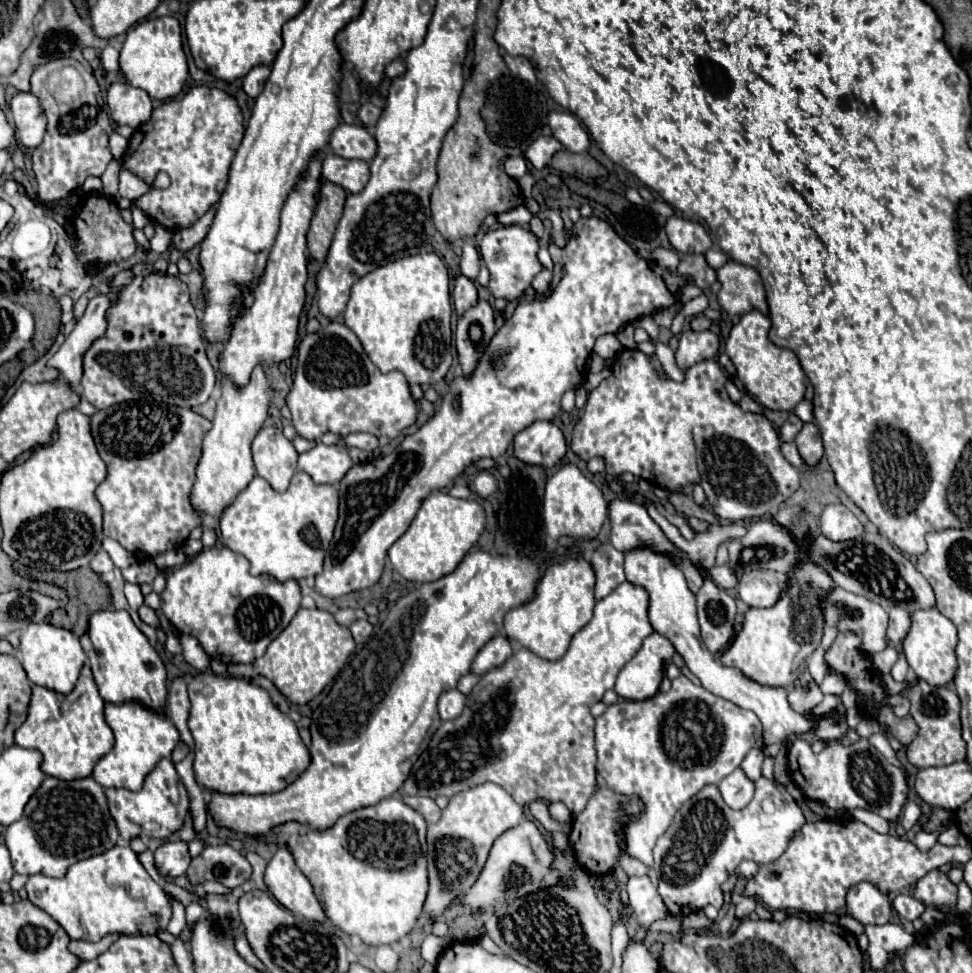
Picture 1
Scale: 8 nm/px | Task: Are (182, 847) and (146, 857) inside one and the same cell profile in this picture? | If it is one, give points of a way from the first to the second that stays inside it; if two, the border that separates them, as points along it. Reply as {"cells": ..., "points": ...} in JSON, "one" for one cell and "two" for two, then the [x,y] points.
{"cells":"two","points":[[154,853],[156,866],[158,867],[160,874],[164,878]]}

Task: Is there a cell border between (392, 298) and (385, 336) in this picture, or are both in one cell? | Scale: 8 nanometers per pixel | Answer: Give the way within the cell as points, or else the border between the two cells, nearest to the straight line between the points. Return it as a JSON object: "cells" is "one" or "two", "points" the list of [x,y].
{"cells":"one","points":[[391,317]]}

